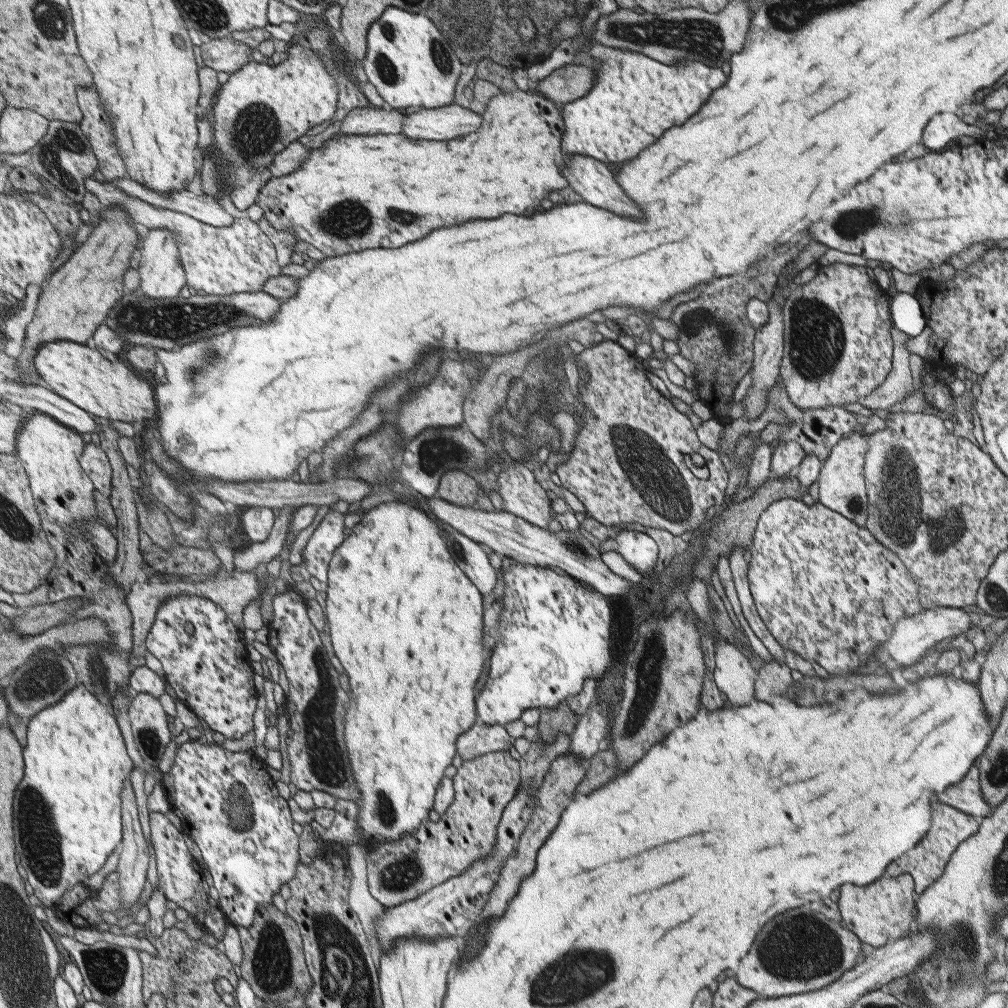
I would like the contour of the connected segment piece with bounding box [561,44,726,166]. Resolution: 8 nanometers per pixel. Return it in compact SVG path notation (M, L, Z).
M600 44L590 46L589 54L595 58L591 63L591 67L593 68L594 73L596 73L596 82L591 86L591 89L578 98L577 101L568 102L562 106L564 111L565 132L561 139L561 150L568 158L571 158L574 155L592 156L592 158L596 158L596 160L601 160L605 163L615 163L617 166L625 163L626 160L633 160L633 158L636 158L644 148L648 148L650 144L654 144L654 142L656 142L668 128L672 128L672 126L680 126L680 124L684 124L690 116L697 114L697 112L701 110L702 104L710 98L710 94L713 94L713 92L716 91L716 88L720 88L720 86L724 87L726 85L726 74L724 74L721 68L710 68L710 65L704 64L702 61L685 60L673 65L667 65L662 61L654 60L652 57L640 53L626 53L622 49L600 46Z

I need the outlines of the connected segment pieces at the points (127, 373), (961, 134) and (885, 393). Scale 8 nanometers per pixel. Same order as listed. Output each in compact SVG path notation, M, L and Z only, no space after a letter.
M71 340L54 341L41 346L35 364L42 383L102 420L122 420L139 428L144 420L159 416L159 404L156 404L152 384L142 380L124 362L116 364L108 360L100 350Z
M952 113L936 114L928 122L928 126L923 132L922 140L931 151L944 151L944 149L948 149L948 146L952 146L962 138L980 139L982 137L995 140L1000 135L996 130L982 130L975 125L964 123L961 115Z
M892 328L892 336L894 336L892 370L884 384L859 400L866 410L890 410L896 402L906 403L913 396L920 395L914 390L914 378L910 371L911 353L906 347L906 341L910 340L911 336L901 330L896 330L896 328Z

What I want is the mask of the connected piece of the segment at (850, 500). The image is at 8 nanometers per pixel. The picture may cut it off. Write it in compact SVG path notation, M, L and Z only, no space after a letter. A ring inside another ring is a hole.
M863 432L852 433L848 438L842 438L832 448L820 471L818 503L833 509L848 520L866 527L868 508L868 480L864 473L865 456L869 452L869 436Z

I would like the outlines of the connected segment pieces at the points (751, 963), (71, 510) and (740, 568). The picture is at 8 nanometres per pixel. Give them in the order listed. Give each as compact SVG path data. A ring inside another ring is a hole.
M810 906L794 908L766 924L762 936L758 936L758 944L754 944L754 952L742 960L736 980L742 987L750 988L763 998L778 999L820 990L854 968L858 956L862 954L862 943L857 933L848 929L843 921L832 922L820 912L814 912ZM760 938L764 938L764 954Z
M33 413L22 429L18 443L18 454L27 471L30 472L34 494L46 504L46 510L60 524L80 524L83 520L98 521L96 486L86 472L81 458L87 449L86 439L76 429L62 424L49 414Z
M736 546L734 547L733 553L729 556L734 586L741 602L743 614L746 620L748 620L748 624L750 624L752 631L760 638L764 646L766 646L773 656L773 660L777 660L780 664L786 664L783 646L778 644L778 641L767 630L767 627L764 625L764 622L755 607L747 577L749 565L748 562L744 560L744 553L745 550L741 546Z

